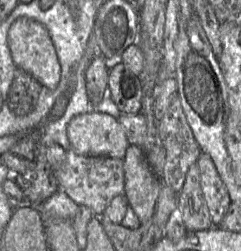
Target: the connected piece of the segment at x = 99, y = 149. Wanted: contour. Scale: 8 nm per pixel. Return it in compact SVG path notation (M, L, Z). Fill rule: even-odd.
M95 109L73 117L67 136L70 150L79 155L123 159L130 145L117 118Z

